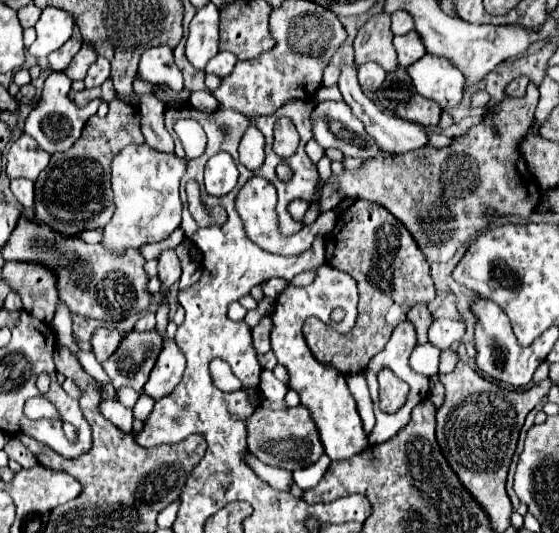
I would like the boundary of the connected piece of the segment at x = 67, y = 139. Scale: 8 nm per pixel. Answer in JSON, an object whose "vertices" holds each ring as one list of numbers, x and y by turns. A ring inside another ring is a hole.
{"vertices":[[51,72,45,80,41,98,35,106,35,110,31,110,31,114,25,120,25,132,29,136,33,136,39,146,43,150,47,150,49,154,53,152,65,152,67,148,73,146,73,142,81,136,81,130,85,126,85,122,91,116,96,114,100,99,95,99,87,104,87,108,77,108,71,100,69,100,69,90,71,90,72,80,69,80,63,72]]}

